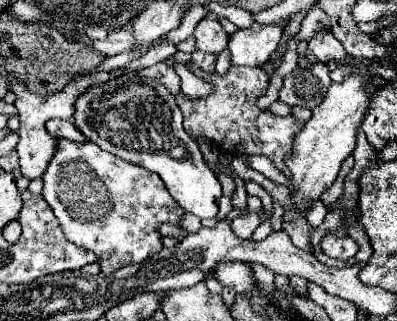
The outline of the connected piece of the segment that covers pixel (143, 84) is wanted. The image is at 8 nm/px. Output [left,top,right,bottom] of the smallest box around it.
[72,74,222,220]

